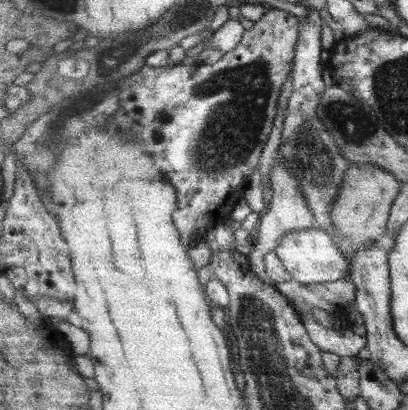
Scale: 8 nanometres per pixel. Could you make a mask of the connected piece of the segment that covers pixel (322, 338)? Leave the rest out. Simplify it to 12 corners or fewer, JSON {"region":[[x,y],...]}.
{"region":[[304,325],[319,348],[339,357],[366,354],[368,336]]}

